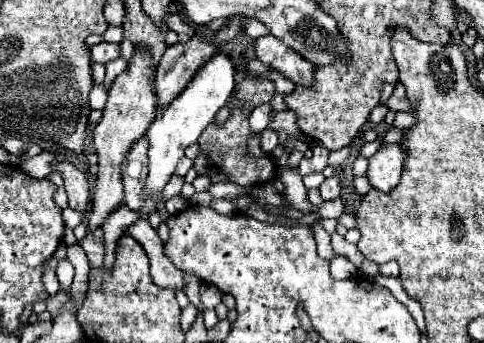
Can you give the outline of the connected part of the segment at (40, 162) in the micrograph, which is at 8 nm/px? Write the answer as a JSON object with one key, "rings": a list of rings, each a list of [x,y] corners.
{"rings":[[[41,151],[37,157],[19,163],[19,167],[21,167],[23,173],[27,173],[27,175],[31,175],[35,179],[45,179],[51,173],[51,169],[47,165],[51,165],[53,161],[55,161],[55,155],[53,153]]]}

